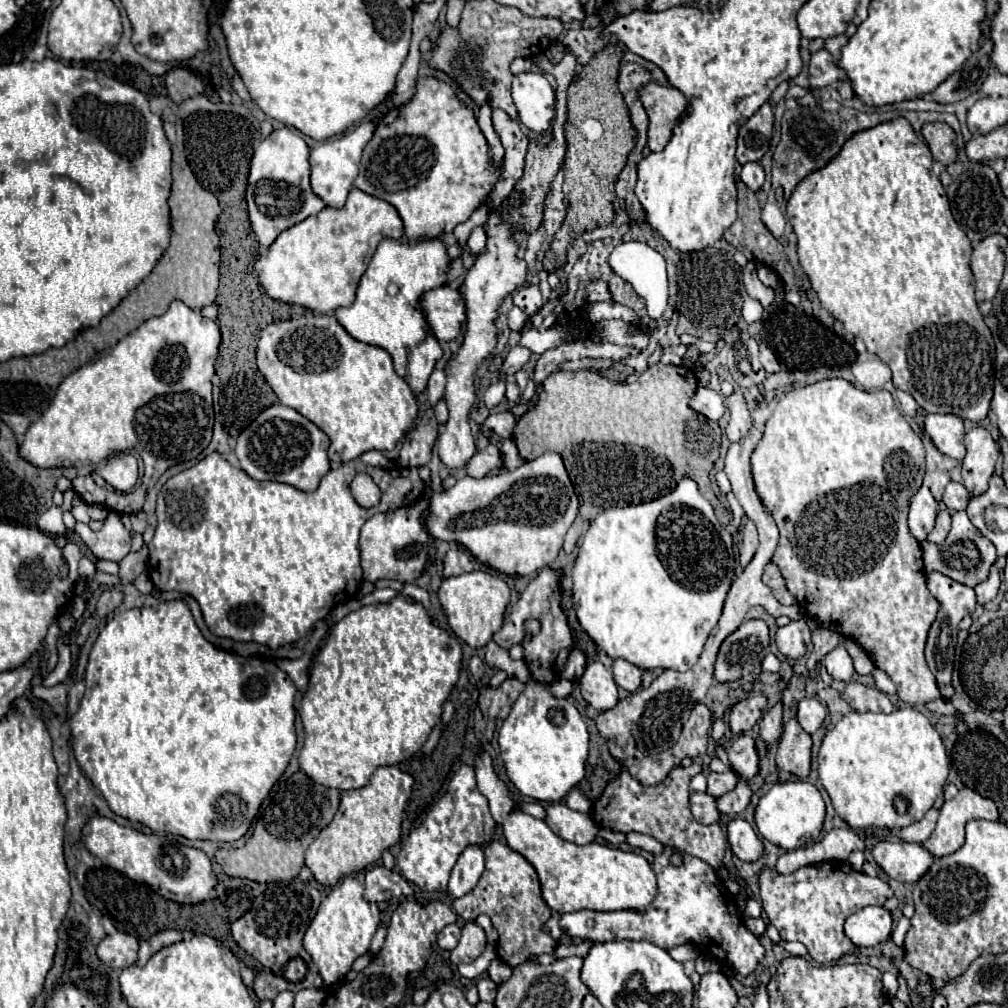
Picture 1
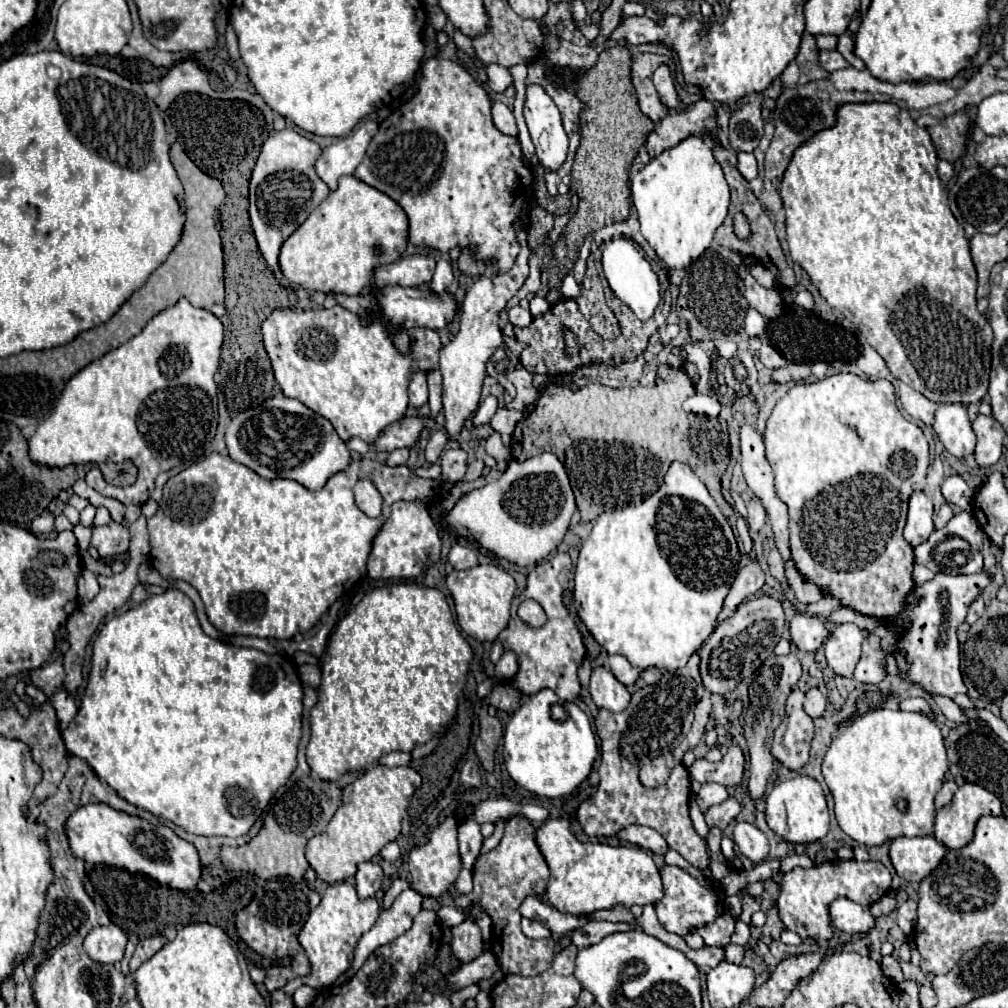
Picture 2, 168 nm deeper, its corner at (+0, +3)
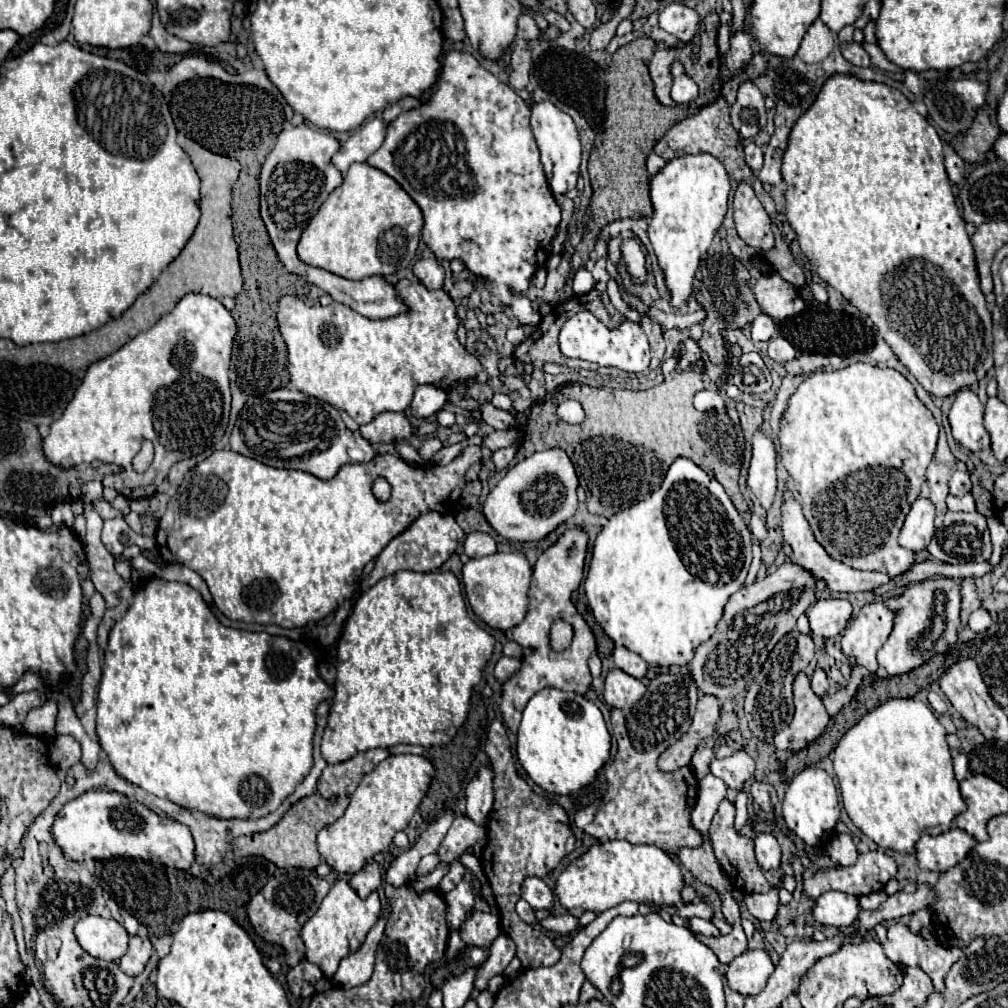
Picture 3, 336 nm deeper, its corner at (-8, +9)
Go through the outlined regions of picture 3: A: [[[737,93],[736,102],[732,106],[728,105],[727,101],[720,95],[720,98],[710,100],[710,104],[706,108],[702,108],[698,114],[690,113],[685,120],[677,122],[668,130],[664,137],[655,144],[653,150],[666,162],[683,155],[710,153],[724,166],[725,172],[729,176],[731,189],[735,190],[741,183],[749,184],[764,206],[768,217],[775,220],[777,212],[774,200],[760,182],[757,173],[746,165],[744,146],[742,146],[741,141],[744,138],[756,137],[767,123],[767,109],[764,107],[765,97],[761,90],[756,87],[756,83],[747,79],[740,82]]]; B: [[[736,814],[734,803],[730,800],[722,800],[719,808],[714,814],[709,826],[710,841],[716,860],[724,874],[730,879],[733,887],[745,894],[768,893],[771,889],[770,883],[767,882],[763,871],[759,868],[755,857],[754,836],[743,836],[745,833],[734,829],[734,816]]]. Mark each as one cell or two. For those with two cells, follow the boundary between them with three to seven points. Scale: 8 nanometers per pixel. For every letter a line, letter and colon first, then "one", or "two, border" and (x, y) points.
A: two, border (730, 106), (730, 123), (740, 139)
B: one

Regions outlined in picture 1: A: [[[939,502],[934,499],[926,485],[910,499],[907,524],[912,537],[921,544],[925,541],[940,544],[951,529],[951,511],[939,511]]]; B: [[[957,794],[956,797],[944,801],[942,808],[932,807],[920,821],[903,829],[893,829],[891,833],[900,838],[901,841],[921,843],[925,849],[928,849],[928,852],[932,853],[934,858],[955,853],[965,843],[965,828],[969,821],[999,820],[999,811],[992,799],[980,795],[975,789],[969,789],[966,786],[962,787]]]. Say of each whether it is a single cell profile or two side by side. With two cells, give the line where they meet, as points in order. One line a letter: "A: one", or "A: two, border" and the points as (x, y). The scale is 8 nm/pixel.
A: two, border (939, 511), (936, 514), (934, 526), (928, 533), (926, 540)
B: two, border (939, 808), (935, 826), (923, 843)

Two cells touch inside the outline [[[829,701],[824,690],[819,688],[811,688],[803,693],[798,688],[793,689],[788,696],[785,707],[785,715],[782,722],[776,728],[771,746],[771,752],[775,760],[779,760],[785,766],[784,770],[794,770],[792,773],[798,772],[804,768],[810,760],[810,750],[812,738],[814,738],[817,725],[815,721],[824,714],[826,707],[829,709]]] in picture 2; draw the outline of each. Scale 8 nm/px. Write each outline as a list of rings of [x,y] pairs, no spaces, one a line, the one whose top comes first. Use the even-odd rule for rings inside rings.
[[[813,687],[806,691],[803,702],[804,712],[810,718],[813,718],[814,721],[818,721],[818,718],[824,714],[826,707],[829,709],[829,706],[829,701],[824,690]]]
[[[798,688],[793,689],[788,696],[785,715],[776,728],[771,746],[775,760],[785,766],[784,770],[798,772],[810,760],[812,738],[817,729],[816,722],[804,712],[805,693]]]

